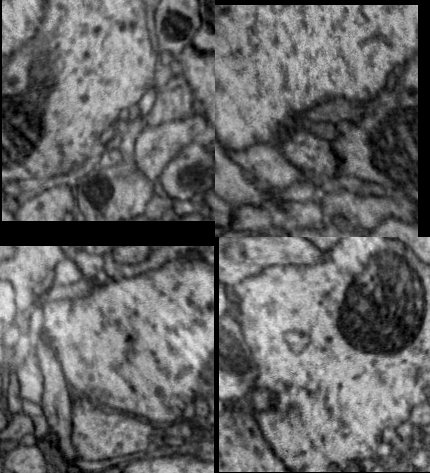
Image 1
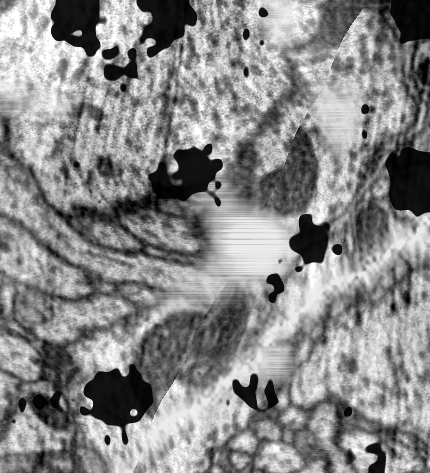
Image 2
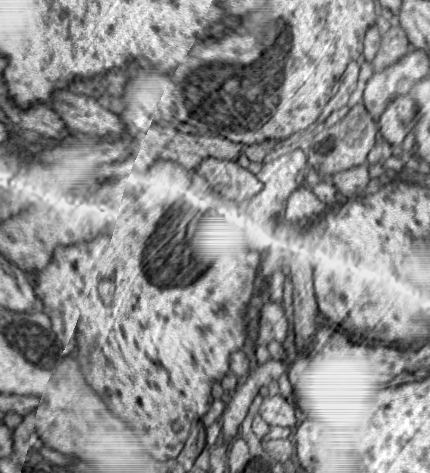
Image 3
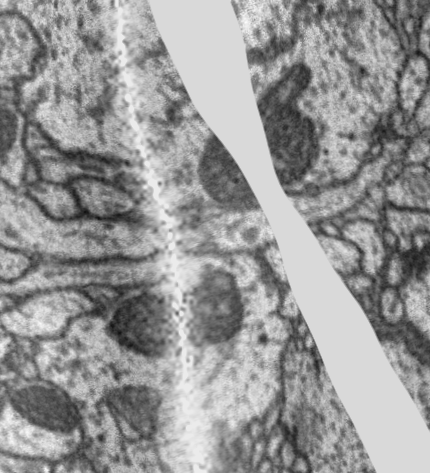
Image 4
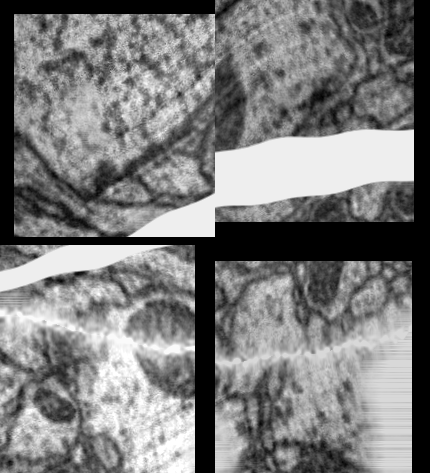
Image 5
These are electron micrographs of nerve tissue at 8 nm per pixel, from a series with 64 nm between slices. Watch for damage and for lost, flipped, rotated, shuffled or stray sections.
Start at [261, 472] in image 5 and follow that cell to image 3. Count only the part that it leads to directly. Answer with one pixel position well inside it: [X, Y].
[240, 366]

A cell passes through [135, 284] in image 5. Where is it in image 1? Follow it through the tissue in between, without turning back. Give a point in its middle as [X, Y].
[324, 237]

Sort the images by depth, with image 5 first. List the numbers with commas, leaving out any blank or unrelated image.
5, 2, 1, 3, 4

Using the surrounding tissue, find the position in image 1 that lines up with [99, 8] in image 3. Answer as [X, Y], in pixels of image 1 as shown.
[311, 29]

